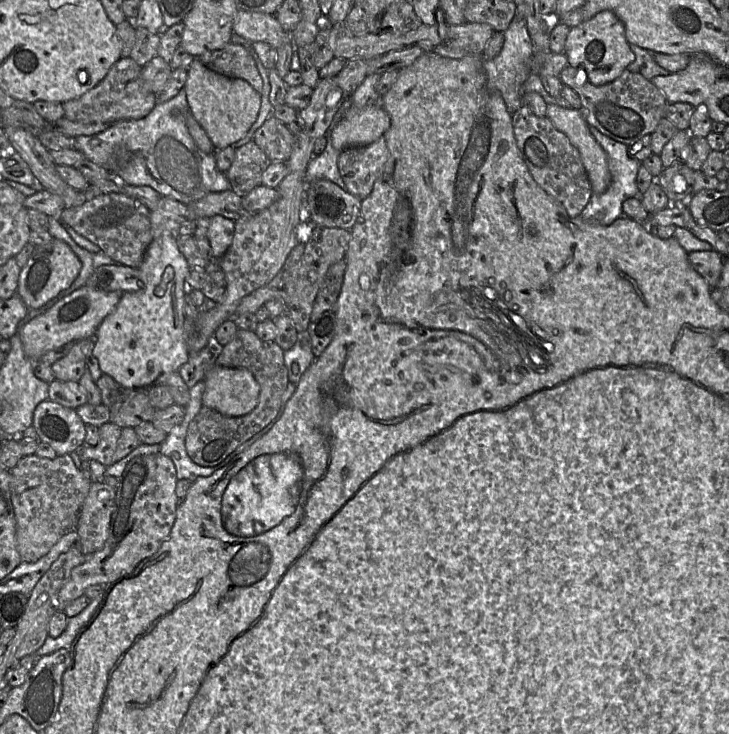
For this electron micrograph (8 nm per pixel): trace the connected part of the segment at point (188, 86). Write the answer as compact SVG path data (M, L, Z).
M195 59L189 66L184 89L192 115L205 130L216 150L242 139L258 118L261 94L247 81L218 74L199 59Z

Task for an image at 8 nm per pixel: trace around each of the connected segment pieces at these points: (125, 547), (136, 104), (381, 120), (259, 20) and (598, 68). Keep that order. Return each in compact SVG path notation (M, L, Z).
M161 453L138 456L127 464L119 477L108 538L99 551L87 557L83 564L72 570L69 580L58 592L57 610L64 611L65 607L72 600L82 596L89 586L115 584L131 574L139 564L158 551L169 536L176 519L177 481L176 468L172 459Z
M120 58L97 86L87 91L81 97L63 103L65 117L71 121L81 123L106 124L146 117L156 106L157 95L147 89L141 73L142 67L132 58Z
M351 106L331 131L332 145L339 152L364 147L377 141L389 128L390 117L383 108Z
M238 10L233 32L251 42L266 42L275 49L290 39L274 15Z
M605 10L589 20L570 28L564 47L569 66L584 70L588 81L601 86L618 78L626 67L635 60L625 36L623 22L611 11Z

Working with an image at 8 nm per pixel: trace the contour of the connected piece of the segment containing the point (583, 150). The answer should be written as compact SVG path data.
M547 104L547 118L579 151L594 194L604 193L611 183L607 155L590 132L583 110Z

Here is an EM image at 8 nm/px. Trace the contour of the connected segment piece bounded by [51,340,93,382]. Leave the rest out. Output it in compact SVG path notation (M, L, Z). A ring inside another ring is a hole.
M93 341L75 342L67 355L51 365L56 380L79 382L86 369L85 361L90 342Z

